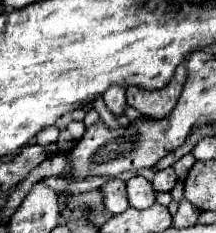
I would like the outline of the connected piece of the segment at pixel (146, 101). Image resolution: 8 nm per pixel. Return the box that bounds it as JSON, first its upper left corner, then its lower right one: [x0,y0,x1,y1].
[126,65,186,119]

